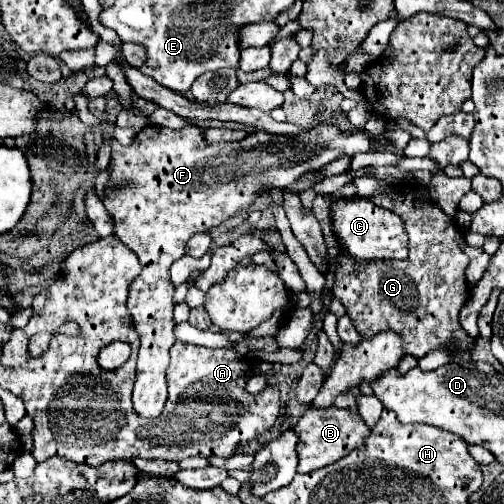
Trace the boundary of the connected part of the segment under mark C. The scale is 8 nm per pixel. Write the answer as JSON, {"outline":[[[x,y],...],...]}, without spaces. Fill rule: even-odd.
{"outline":[[[341,198],[331,202],[331,218],[333,218],[333,232],[341,238],[343,248],[357,260],[403,260],[407,258],[407,230],[405,222],[391,210],[385,210],[369,200],[363,198]]]}

